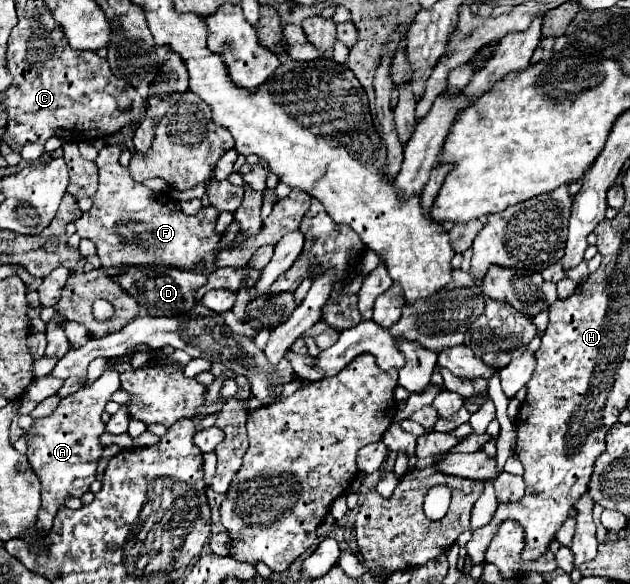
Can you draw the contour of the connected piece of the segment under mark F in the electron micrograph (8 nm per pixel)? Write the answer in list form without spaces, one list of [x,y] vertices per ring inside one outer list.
[[[103,146],[95,160],[99,168],[99,188],[93,194],[93,206],[79,220],[75,220],[77,234],[97,246],[101,266],[109,272],[129,264],[165,264],[193,270],[197,262],[205,264],[203,274],[215,270],[217,242],[221,234],[215,232],[219,212],[211,206],[201,208],[195,216],[185,216],[181,206],[165,192],[153,192],[129,176],[129,170],[119,164],[121,150],[117,146]]]

